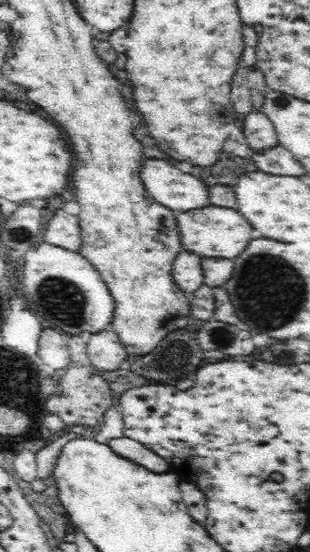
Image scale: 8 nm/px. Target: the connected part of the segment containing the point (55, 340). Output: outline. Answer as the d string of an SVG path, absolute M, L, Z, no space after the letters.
M43 328L41 330L41 336L37 340L37 354L41 361L49 366L51 370L63 368L68 364L69 350L66 335L59 330L53 328Z

